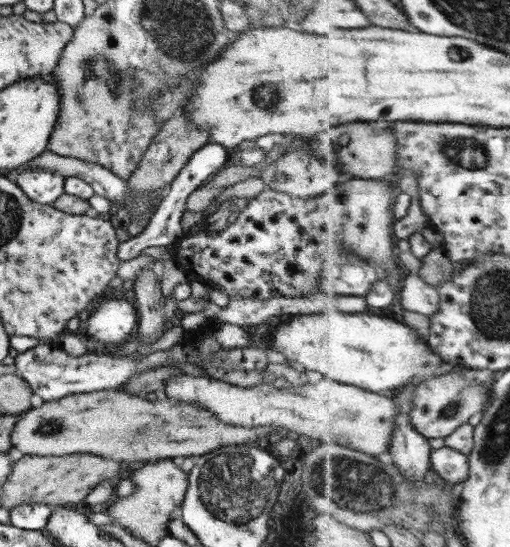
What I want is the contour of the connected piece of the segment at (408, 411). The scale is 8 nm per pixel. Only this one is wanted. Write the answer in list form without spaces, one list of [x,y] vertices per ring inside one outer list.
[[[413,384],[413,388],[405,388],[405,392],[401,392],[400,401],[398,405],[401,409],[401,414],[398,416],[398,420],[396,420],[396,434],[393,436],[393,447],[391,452],[390,459],[396,463],[396,465],[404,472],[404,475],[410,480],[426,480],[428,478],[428,474],[433,469],[432,468],[432,454],[433,454],[433,446],[431,446],[431,440],[427,438],[424,434],[421,434],[412,423],[411,415],[414,407],[414,392],[415,392],[415,384]]]

